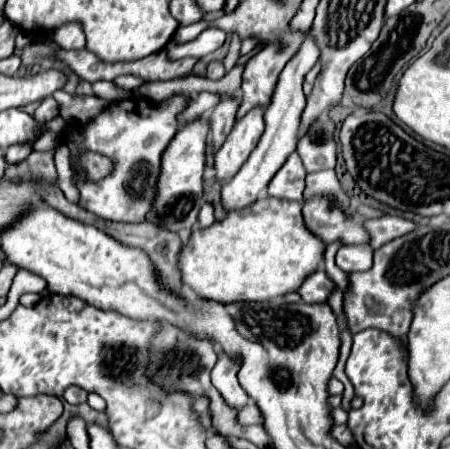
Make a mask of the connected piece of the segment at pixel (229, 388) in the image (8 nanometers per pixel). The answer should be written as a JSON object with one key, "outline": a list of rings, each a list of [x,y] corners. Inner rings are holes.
{"outline":[[[220,352],[220,358],[212,370],[212,384],[220,392],[220,396],[226,400],[226,404],[230,404],[230,408],[242,410],[248,404],[248,396],[246,396],[244,388],[238,384],[236,370],[238,370],[238,366],[236,366],[234,358]]]}

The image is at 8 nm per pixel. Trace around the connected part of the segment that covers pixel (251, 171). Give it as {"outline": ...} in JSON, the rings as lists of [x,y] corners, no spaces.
{"outline":[[[312,38],[304,40],[298,54],[286,64],[286,68],[280,74],[280,80],[276,84],[274,96],[270,106],[264,112],[264,124],[266,130],[258,140],[258,146],[252,150],[250,158],[246,160],[246,164],[240,168],[240,172],[222,186],[222,208],[228,212],[232,210],[242,210],[250,204],[254,204],[258,200],[258,194],[264,194],[268,182],[272,180],[272,176],[282,168],[282,164],[286,162],[286,158],[296,150],[296,144],[300,140],[300,130],[302,130],[302,112],[306,106],[306,96],[302,92],[302,80],[306,76],[306,72],[318,62],[318,48],[314,44]]]}

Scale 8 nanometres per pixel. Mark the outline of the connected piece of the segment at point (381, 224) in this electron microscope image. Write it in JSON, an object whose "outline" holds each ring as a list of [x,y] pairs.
{"outline":[[[382,216],[382,218],[372,218],[366,220],[366,230],[370,232],[370,246],[382,248],[384,244],[388,244],[390,240],[396,240],[408,232],[412,232],[418,224],[412,220],[406,220],[402,216]]]}

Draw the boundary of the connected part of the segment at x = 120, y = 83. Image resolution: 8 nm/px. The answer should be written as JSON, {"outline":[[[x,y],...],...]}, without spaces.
{"outline":[[[120,76],[114,80],[114,86],[122,88],[122,90],[136,90],[142,84],[142,80],[138,76]]]}

